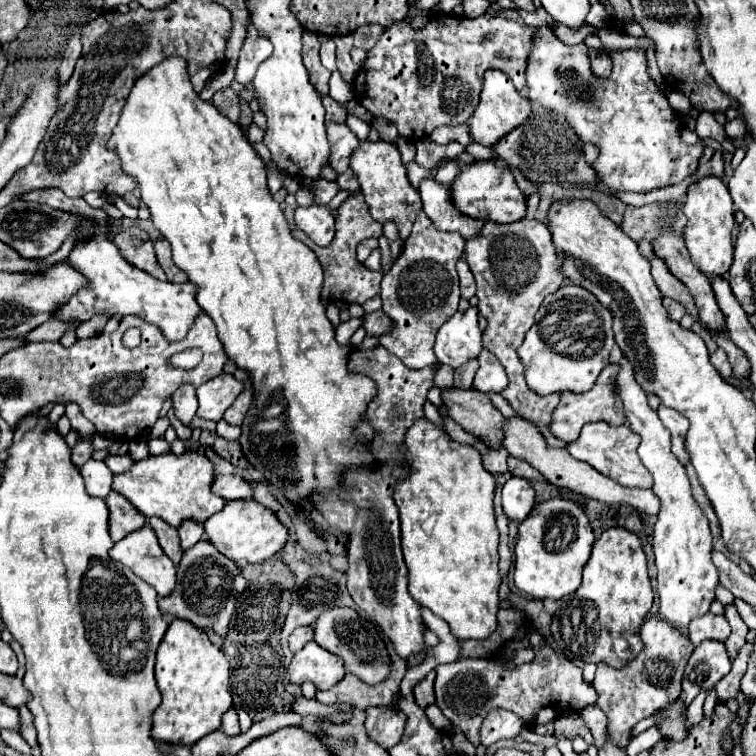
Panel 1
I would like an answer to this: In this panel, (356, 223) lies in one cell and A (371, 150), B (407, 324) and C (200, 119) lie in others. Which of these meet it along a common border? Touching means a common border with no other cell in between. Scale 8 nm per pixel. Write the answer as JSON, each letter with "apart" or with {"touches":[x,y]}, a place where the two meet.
{"A":{"touches":[369,209]},"B":{"touches":[379,285]},"C":{"touches":[316,259]}}

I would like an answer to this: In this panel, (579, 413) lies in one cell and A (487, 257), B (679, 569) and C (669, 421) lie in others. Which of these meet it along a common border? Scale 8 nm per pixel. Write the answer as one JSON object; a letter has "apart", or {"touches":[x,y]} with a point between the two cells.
{"A":{"touches":[554,409]},"B":{"touches":[619,395]},"C":"apart"}

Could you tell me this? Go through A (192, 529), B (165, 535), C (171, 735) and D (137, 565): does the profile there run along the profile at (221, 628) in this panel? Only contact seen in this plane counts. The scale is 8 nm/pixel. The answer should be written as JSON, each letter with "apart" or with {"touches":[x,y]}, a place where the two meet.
{"A":{"touches":[194,544]},"B":{"touches":[181,558]},"C":{"touches":[187,621]},"D":{"touches":[174,586]}}

